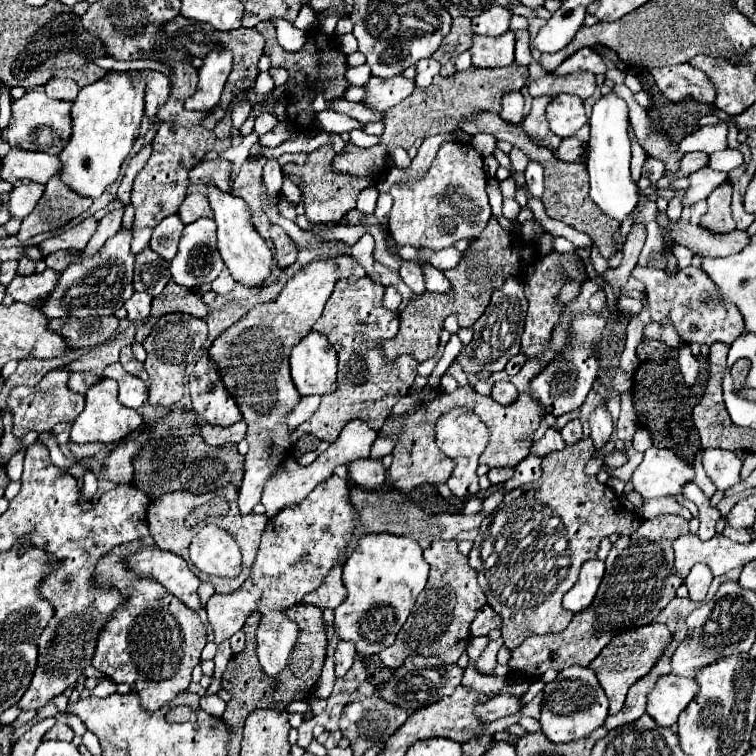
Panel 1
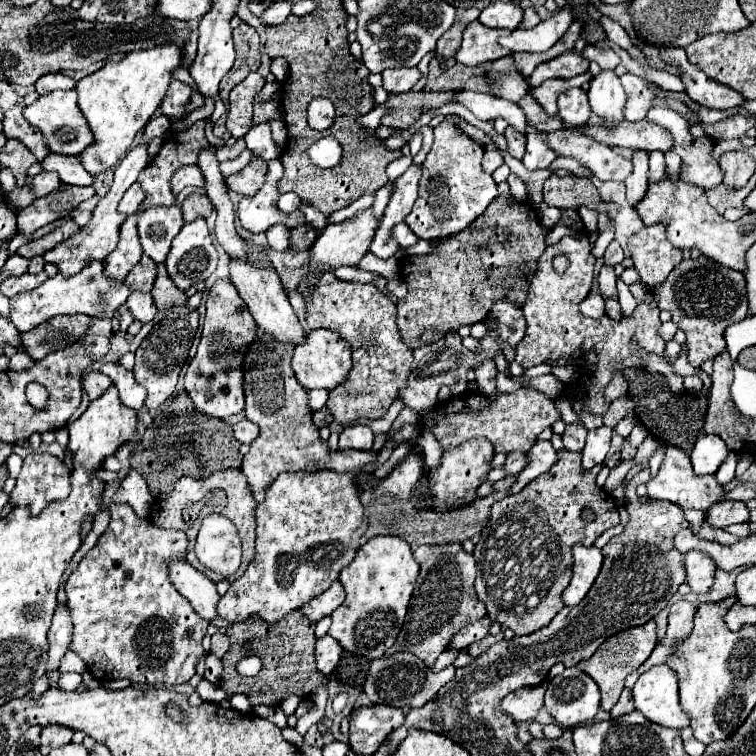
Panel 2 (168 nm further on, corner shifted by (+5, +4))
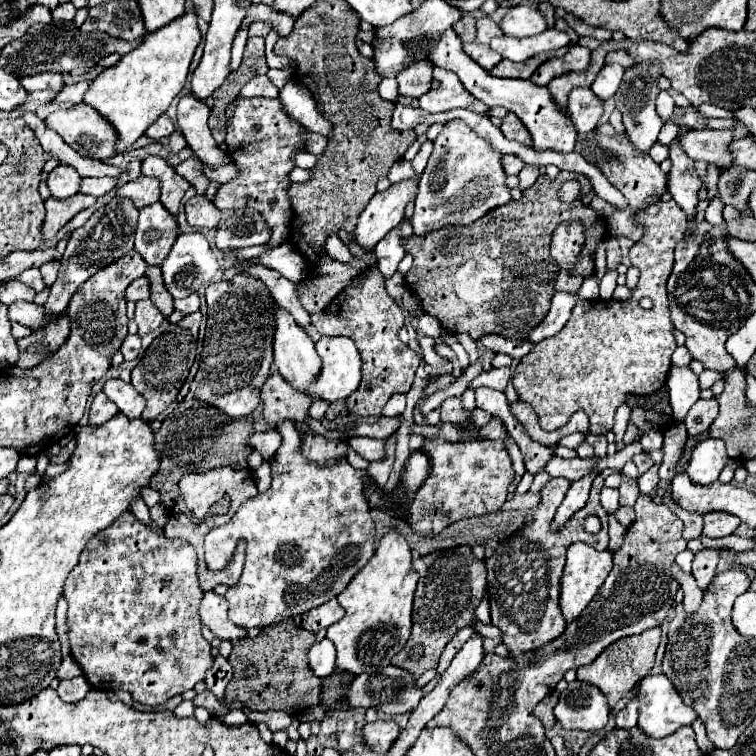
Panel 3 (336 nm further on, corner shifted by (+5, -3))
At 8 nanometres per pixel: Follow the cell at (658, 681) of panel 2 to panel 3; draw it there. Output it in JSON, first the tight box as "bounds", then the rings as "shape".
{"bounds":[638,674,698,738],"shape":[[[648,674],[640,680],[638,712],[638,728],[650,738],[664,738],[680,726],[690,726],[698,718],[696,712],[682,702],[664,674]]]}

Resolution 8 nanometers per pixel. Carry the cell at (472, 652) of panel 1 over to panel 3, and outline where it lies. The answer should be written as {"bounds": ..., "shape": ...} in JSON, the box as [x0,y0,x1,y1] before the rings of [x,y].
{"bounds":[475,595,491,624],"shape":[[[485,595],[482,602],[475,610],[476,618],[483,624],[491,624],[489,596]]]}

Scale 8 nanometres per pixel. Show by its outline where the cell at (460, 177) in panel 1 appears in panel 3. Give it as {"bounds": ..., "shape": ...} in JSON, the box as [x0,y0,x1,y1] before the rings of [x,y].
{"bounds":[412,120,512,236],"shape":[[[450,120],[434,140],[434,152],[420,176],[412,226],[414,234],[424,236],[448,224],[472,224],[486,212],[504,206],[512,200],[502,166],[502,152],[498,152],[486,138],[478,136],[462,120]]]}

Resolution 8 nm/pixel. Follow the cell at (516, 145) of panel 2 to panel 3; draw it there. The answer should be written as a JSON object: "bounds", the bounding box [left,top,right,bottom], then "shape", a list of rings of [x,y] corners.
{"bounds":[500,112,532,146],"shape":[[[512,112],[506,114],[506,118],[502,120],[500,130],[502,130],[502,134],[504,134],[506,138],[510,138],[510,140],[518,140],[518,142],[522,142],[522,144],[526,144],[526,146],[532,144],[530,132],[528,132],[526,126],[520,122],[520,118],[518,118],[516,114],[512,114]]]}

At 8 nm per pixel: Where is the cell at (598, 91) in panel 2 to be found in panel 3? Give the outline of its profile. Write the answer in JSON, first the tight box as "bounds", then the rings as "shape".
{"bounds":[592,64,624,100],"shape":[[[606,64],[592,84],[594,94],[598,94],[602,100],[612,98],[618,90],[618,84],[622,82],[622,74],[624,74],[624,68],[620,64]]]}

